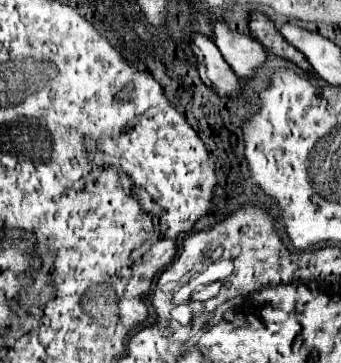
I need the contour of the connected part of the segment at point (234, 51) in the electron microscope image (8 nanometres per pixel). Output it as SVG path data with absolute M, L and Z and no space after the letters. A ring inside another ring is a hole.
M222 21L214 23L214 35L222 57L240 79L254 79L256 69L262 69L264 61L268 61L268 49L262 43L254 37L232 33Z

